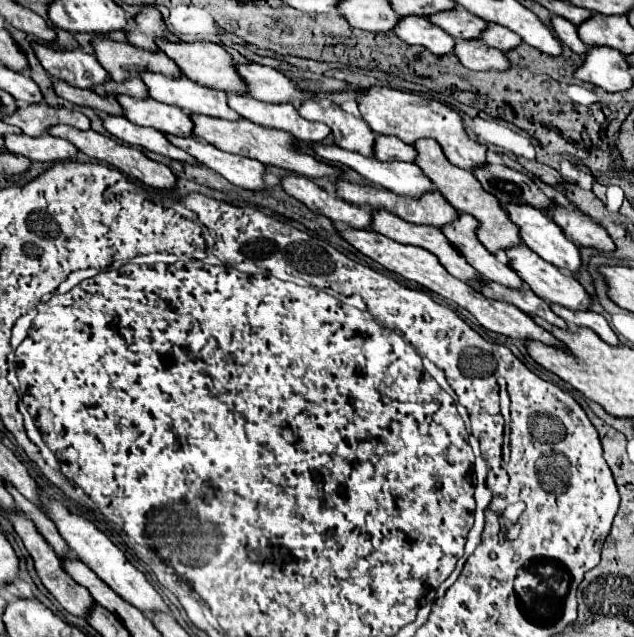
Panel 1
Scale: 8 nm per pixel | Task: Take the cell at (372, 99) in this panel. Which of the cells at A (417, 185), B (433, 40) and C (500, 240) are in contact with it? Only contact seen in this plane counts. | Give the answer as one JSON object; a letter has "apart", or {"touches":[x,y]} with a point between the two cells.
{"A":"apart","B":"apart","C":{"touches":[444,153]}}

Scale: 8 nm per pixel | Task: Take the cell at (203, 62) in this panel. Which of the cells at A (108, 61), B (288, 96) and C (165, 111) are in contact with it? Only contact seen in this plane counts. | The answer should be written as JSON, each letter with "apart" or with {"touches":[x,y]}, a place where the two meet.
{"A":{"touches":[172,60]},"B":{"touches":[243,78]},"C":"apart"}

